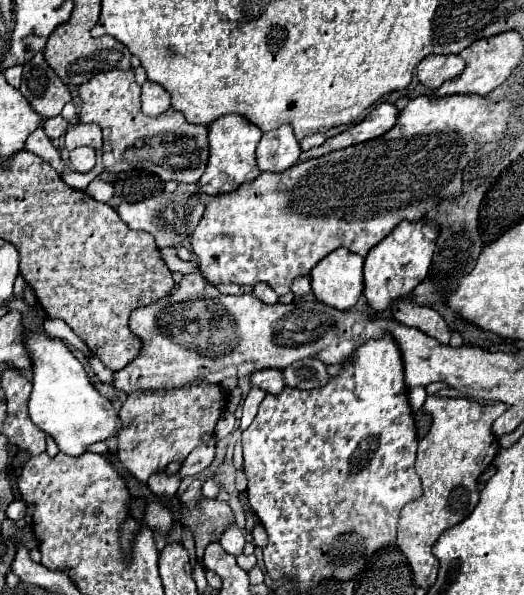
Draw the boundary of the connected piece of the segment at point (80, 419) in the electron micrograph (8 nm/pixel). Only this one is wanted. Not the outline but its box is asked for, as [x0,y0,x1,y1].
[26,329,122,457]

